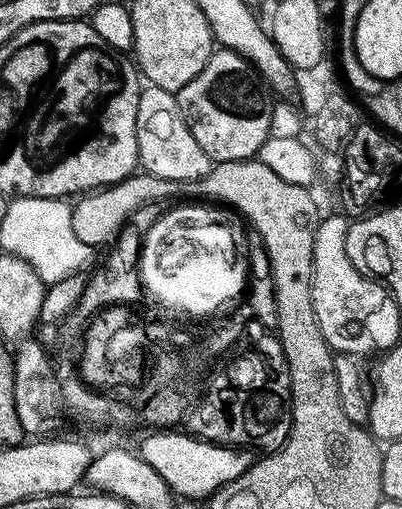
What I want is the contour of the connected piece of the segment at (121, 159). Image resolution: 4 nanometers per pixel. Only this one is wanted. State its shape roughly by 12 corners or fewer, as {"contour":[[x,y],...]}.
{"contour":[[121,57],[104,136],[55,174],[67,200],[130,178],[139,166],[141,75]]}

